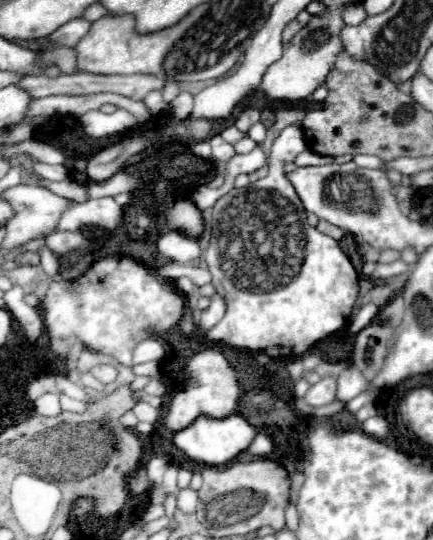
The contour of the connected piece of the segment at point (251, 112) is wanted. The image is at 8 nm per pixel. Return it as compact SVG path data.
M245 108L245 110L239 114L239 118L235 120L235 126L237 126L239 130L247 132L249 126L255 124L255 122L259 122L259 110L255 110L255 108Z

